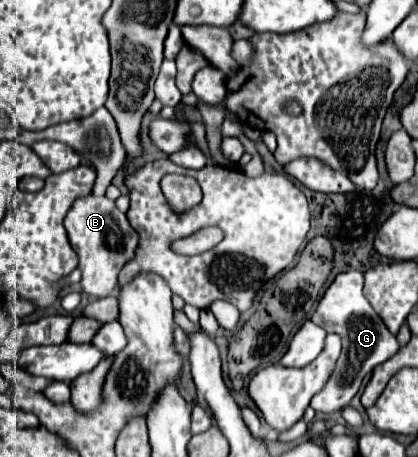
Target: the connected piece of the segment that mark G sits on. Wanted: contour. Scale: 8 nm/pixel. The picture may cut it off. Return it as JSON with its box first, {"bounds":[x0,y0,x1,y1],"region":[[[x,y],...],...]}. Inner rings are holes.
{"bounds":[311,270,399,414],"region":[[[349,270],[335,276],[331,286],[325,290],[315,314],[311,316],[311,322],[321,326],[325,332],[339,334],[343,340],[343,360],[339,360],[325,390],[311,400],[311,408],[315,412],[333,414],[343,410],[351,402],[351,398],[359,392],[363,378],[377,364],[389,360],[399,350],[399,342],[371,308],[369,300],[363,296],[363,274],[359,270]]]}

